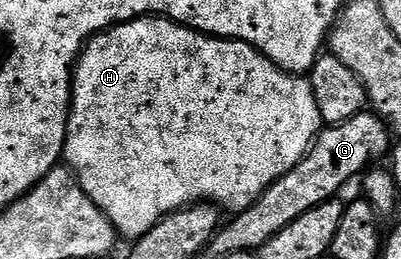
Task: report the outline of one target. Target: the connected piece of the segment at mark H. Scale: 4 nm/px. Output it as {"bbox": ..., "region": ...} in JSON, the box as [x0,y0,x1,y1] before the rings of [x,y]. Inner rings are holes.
{"bbox":[63,16,322,240],"region":[[[144,16],[103,30],[84,45],[73,67],[71,109],[67,115],[63,158],[79,182],[79,187],[115,226],[116,235],[123,237],[124,234],[128,240],[134,240],[145,236],[145,232],[153,229],[165,215],[181,210],[184,206],[209,202],[224,211],[249,209],[278,178],[289,173],[307,155],[307,150],[322,129],[321,112],[317,112],[317,100],[313,100],[313,88],[306,77],[286,74],[261,51],[244,42],[234,42],[231,38],[212,38],[210,34],[200,34],[198,30],[182,26],[180,22],[172,22],[170,18]]]}

